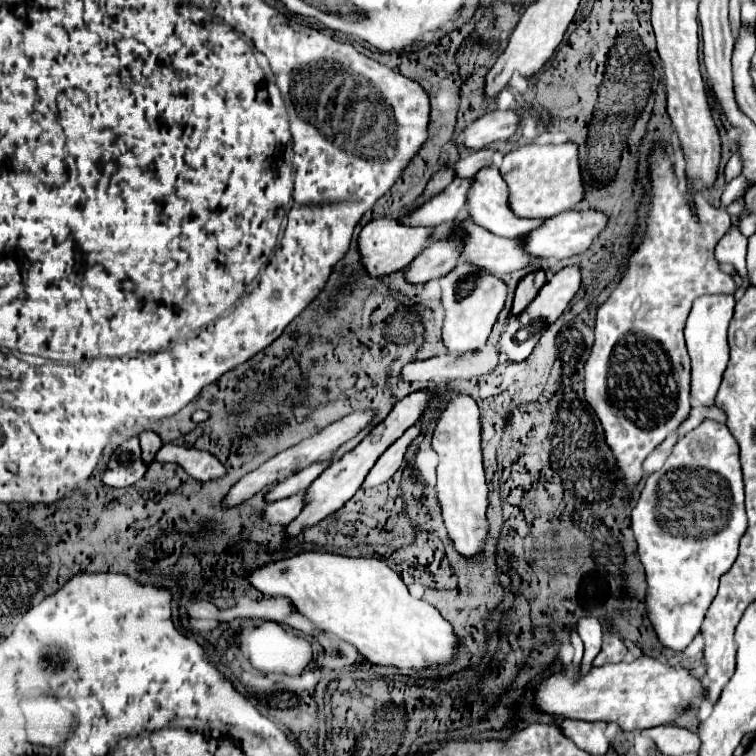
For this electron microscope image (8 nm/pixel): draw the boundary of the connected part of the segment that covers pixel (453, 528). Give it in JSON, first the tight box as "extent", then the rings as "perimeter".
{"extent":[433,395,489,559],"perimeter":[[[457,395],[447,409],[441,413],[441,419],[435,425],[433,449],[439,453],[437,465],[437,497],[441,501],[445,527],[455,549],[465,559],[475,559],[485,551],[485,541],[489,535],[487,521],[487,481],[481,461],[481,425],[479,409],[471,397]]]}

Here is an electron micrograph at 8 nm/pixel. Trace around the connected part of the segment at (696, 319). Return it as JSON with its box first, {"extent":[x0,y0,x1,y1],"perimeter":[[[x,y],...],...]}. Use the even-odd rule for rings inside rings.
{"extent":[685,295,735,407],"perimeter":[[[705,295],[693,303],[691,315],[687,319],[685,339],[691,357],[691,397],[707,407],[715,405],[715,395],[729,361],[727,327],[733,317],[733,307],[735,307],[733,295]]]}

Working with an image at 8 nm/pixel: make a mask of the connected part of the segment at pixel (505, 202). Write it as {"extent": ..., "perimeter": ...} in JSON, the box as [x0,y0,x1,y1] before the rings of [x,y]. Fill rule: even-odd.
{"extent":[469,165,543,239],"perimeter":[[[495,165],[483,169],[481,173],[477,173],[477,179],[469,191],[469,219],[485,229],[489,229],[491,233],[499,235],[499,237],[507,237],[507,239],[523,239],[527,237],[527,233],[531,233],[533,229],[537,229],[543,221],[541,219],[523,219],[523,217],[515,217],[515,213],[509,207],[509,191],[507,191],[507,183],[501,179],[499,169]]]}

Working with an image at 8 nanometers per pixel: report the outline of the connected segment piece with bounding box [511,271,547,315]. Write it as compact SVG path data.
M535 271L525 275L515 291L515 299L513 299L513 307L511 307L511 315L519 315L523 309L527 309L527 305L535 299L535 295L539 293L539 289L545 285L545 273L543 271Z

